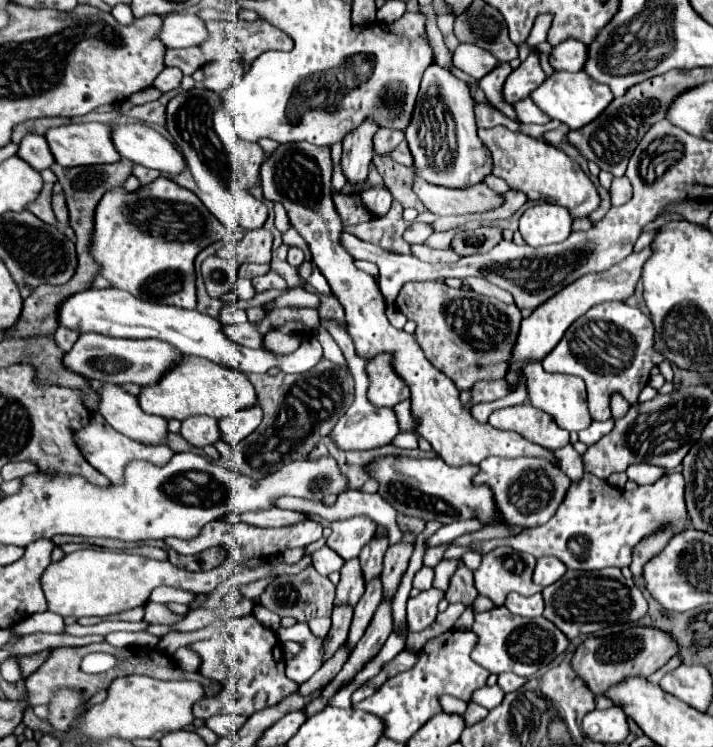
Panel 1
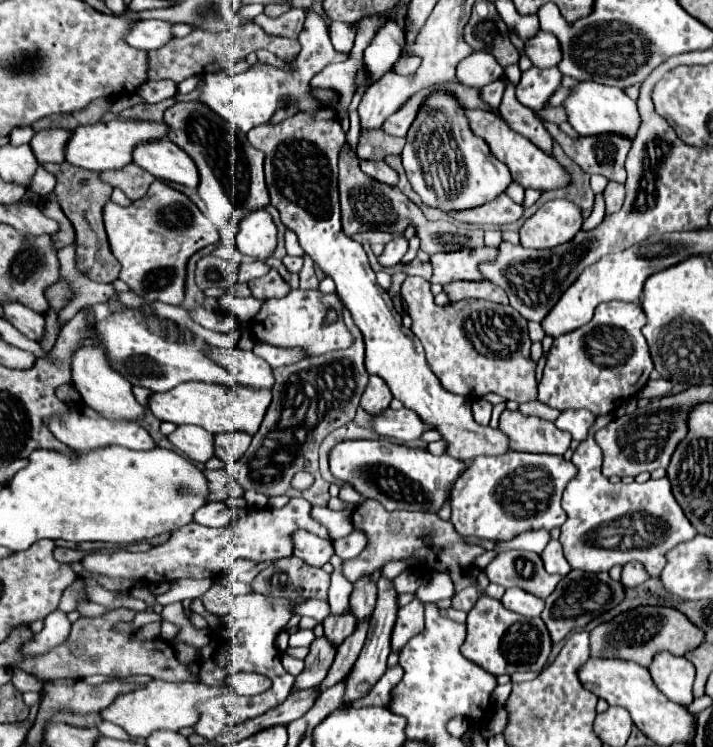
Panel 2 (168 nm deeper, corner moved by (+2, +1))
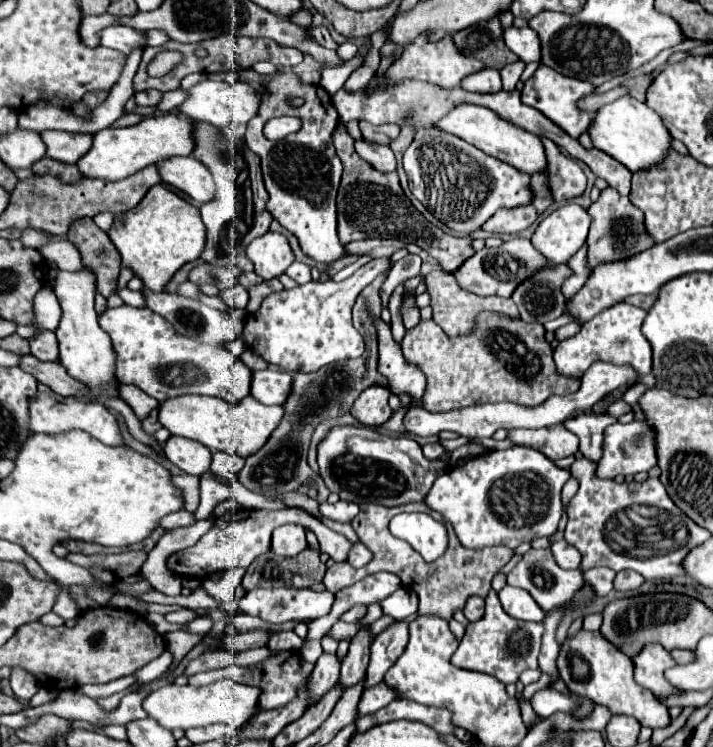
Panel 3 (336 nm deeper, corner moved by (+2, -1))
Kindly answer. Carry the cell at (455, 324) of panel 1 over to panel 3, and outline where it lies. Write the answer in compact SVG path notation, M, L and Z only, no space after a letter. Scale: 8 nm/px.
M485 311L479 313L475 319L475 329L467 335L449 337L433 319L421 319L419 325L409 329L401 341L401 349L407 361L413 361L421 367L427 377L425 401L423 409L433 413L461 409L469 405L483 405L483 403L497 403L497 401L511 401L517 405L541 405L551 395L565 395L575 393L579 381L561 377L553 365L553 349L545 341L545 329L541 323L525 323L519 317L507 317L503 313Z

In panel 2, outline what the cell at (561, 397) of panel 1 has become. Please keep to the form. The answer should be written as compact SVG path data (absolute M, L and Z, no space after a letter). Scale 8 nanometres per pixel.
M567 409L559 415L559 419L555 421L555 425L561 429L561 431L567 431L573 435L573 439L577 439L579 443L587 439L589 435L589 429L593 427L595 423L595 415L587 409Z

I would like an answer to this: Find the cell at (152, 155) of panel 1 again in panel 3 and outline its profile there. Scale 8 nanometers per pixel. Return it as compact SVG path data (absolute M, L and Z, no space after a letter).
M193 155L169 157L155 163L163 183L187 193L197 203L207 203L215 197L215 185L209 169Z

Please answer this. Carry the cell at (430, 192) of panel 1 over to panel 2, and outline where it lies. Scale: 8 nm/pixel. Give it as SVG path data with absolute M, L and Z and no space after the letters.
M499 195L495 201L485 203L477 209L467 209L467 211L455 211L449 213L457 221L463 223L477 223L477 225L509 225L521 219L523 207L517 205L513 199L507 195Z

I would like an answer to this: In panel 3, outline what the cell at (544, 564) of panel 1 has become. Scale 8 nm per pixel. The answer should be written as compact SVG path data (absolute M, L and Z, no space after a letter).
M563 539L551 545L551 553L553 553L555 563L557 563L561 569L579 569L581 555L577 553L577 549L573 549L571 545L567 545Z

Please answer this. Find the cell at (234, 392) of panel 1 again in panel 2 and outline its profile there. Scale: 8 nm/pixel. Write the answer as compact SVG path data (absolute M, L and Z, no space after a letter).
M191 381L177 385L167 393L153 393L149 399L149 409L159 421L169 421L175 425L199 425L213 435L235 431L255 435L271 399L271 391L257 391L251 387L229 389L223 385Z

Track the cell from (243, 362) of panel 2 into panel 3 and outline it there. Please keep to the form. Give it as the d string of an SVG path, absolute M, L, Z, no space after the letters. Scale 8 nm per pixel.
M279 369L253 371L251 375L251 395L265 405L283 405L289 393L291 373Z

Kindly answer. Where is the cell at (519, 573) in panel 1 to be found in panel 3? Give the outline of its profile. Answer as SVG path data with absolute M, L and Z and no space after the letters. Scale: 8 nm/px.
M529 549L519 559L519 563L507 573L507 585L521 587L521 589L529 591L529 595L535 597L537 605L543 611L549 611L553 607L563 605L565 601L569 601L569 597L573 597L573 593L577 593L577 589L581 589L583 573L581 573L581 569L565 571L565 569L557 567L557 563L553 561L553 555L549 553L549 549Z

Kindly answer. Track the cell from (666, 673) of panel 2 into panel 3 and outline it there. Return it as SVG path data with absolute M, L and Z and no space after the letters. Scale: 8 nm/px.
M647 645L637 657L633 657L635 663L635 681L649 689L657 697L677 697L685 691L675 689L665 679L665 669L677 665L669 651L665 651L661 645Z

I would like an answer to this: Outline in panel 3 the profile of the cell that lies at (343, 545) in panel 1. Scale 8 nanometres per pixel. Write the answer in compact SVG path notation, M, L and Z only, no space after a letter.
M353 543L351 551L349 551L349 557L347 557L347 563L353 565L353 567L363 567L371 561L371 557L373 555L369 553L369 549L363 543Z

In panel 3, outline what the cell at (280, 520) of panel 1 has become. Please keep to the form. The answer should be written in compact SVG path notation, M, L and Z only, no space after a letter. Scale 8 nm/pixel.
M177 511L177 513L171 513L169 517L165 517L165 521L161 521L161 527L165 529L175 529L175 527L187 527L187 525L193 525L197 519L195 519L195 513L191 511Z

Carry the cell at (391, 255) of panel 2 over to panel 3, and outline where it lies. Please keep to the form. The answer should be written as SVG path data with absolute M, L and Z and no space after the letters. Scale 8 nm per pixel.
M377 257L357 269L341 283L309 281L293 289L271 293L257 313L249 313L243 329L247 349L259 353L267 363L285 371L311 373L333 361L359 357L365 349L361 333L351 323L351 307L357 295L377 277L391 269L391 257Z

